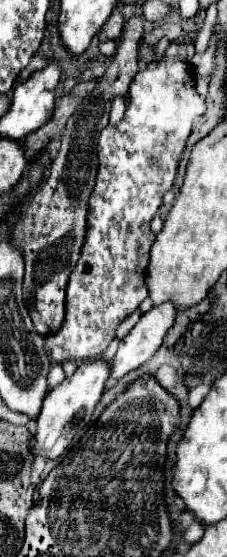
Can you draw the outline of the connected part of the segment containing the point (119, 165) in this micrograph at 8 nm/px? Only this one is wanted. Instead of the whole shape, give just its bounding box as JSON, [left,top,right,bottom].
[46,58,206,364]

